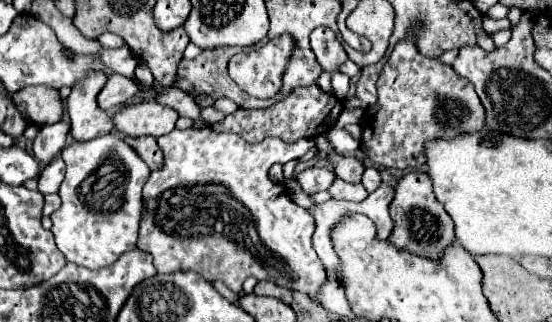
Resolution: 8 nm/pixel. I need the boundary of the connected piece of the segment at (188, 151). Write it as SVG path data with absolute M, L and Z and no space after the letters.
M191 127L185 131L173 129L171 133L157 137L157 145L163 151L163 167L151 171L151 177L143 187L145 209L141 213L137 247L153 255L159 273L195 271L207 281L227 283L237 293L241 291L243 281L253 275L259 281L271 281L279 287L305 293L317 301L317 293L329 281L329 277L311 245L315 221L303 207L289 199L289 195L283 191L284 184L269 179L269 169L273 163L287 163L295 157L303 157L311 147L315 147L313 139L287 143L279 137L267 137L261 143L247 143L237 133L217 133L211 127Z

